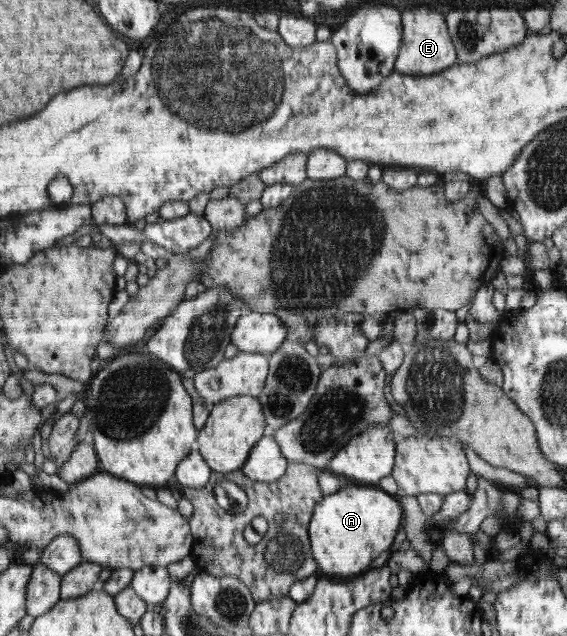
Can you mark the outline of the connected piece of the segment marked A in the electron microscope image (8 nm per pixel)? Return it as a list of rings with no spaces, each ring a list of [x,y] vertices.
[[[345,484],[336,493],[324,496],[313,509],[313,516],[308,526],[308,536],[313,559],[323,573],[340,576],[358,577],[371,569],[372,562],[384,551],[390,551],[395,541],[397,530],[404,520],[402,506],[395,496],[386,493],[378,486],[358,486]]]

